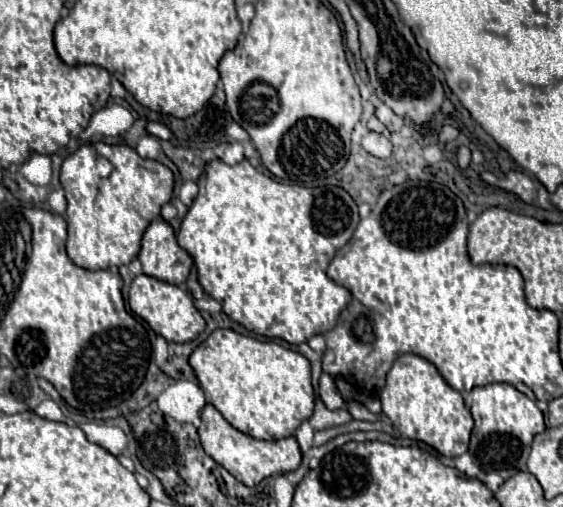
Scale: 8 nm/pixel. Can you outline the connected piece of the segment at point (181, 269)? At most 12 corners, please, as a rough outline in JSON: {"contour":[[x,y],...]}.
{"contour":[[164,219],[148,225],[138,259],[146,275],[184,285],[192,257]]}

